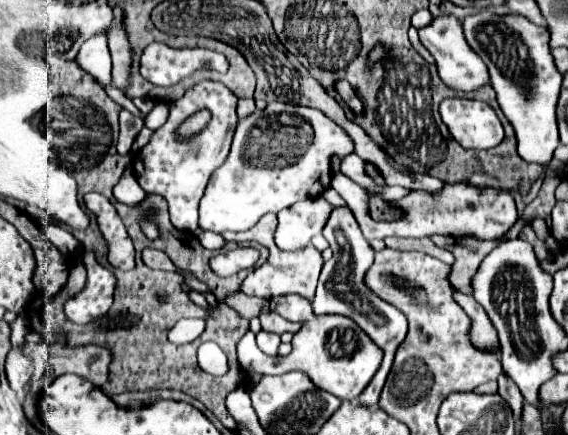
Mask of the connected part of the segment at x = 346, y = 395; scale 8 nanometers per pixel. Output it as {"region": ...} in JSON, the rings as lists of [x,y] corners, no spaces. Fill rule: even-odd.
{"region":[[[281,295],[271,299],[271,309],[279,311],[288,321],[305,321],[305,325],[293,337],[293,351],[287,357],[269,357],[257,349],[257,345],[245,345],[243,339],[237,345],[241,367],[245,371],[255,371],[259,375],[283,375],[289,371],[303,371],[311,381],[343,401],[355,401],[361,391],[369,385],[375,371],[381,365],[383,351],[371,341],[371,337],[361,331],[351,319],[341,315],[321,315],[315,317],[311,303],[299,295]]]}

